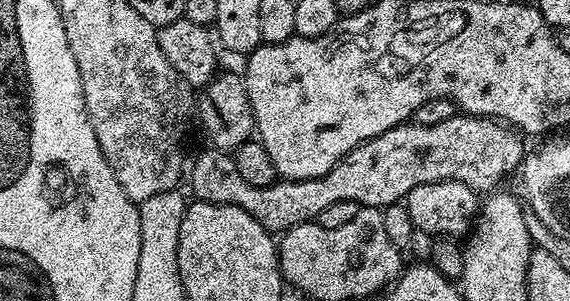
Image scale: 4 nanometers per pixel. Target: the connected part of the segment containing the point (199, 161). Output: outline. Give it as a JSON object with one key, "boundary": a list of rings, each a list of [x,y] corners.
{"boundary":[[[458,112],[450,120],[442,120],[442,124],[418,124],[415,120],[409,120],[402,126],[390,128],[390,132],[382,132],[382,136],[374,136],[370,140],[366,140],[358,148],[354,148],[346,156],[342,156],[342,160],[338,160],[338,164],[334,164],[334,168],[330,168],[330,172],[326,172],[326,176],[318,176],[310,180],[298,180],[290,182],[287,180],[277,180],[271,182],[269,186],[259,186],[258,184],[250,184],[238,172],[238,168],[234,164],[232,154],[223,150],[213,150],[204,148],[204,151],[197,156],[196,159],[191,159],[190,169],[186,174],[186,182],[192,185],[192,198],[198,202],[209,202],[210,204],[218,204],[219,206],[237,206],[242,208],[242,212],[246,212],[250,216],[254,216],[254,220],[258,220],[258,224],[262,224],[262,228],[267,230],[273,236],[283,235],[285,230],[294,228],[298,224],[306,224],[307,222],[315,222],[318,212],[323,212],[325,208],[330,208],[330,204],[338,204],[339,202],[356,202],[362,208],[383,208],[385,206],[395,206],[403,203],[407,199],[408,193],[414,188],[418,188],[418,184],[430,184],[431,182],[461,182],[470,187],[471,190],[477,192],[492,192],[497,189],[507,174],[517,173],[518,167],[523,163],[526,157],[526,149],[524,150],[525,139],[513,127],[494,118],[478,118],[474,114],[466,114]]]}

